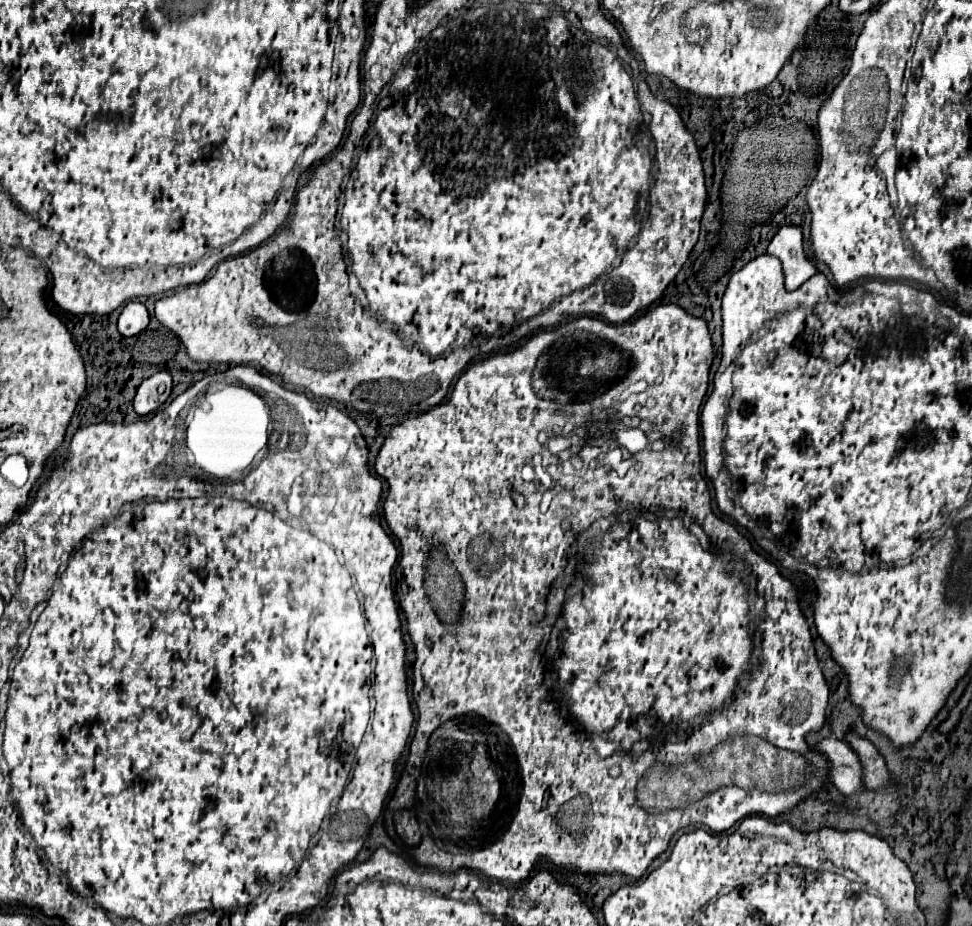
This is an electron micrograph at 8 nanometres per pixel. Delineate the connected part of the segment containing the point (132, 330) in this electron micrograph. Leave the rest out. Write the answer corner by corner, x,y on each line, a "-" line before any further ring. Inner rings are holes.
127,302
119,316
119,332
123,336
135,336
149,324
149,312
141,302

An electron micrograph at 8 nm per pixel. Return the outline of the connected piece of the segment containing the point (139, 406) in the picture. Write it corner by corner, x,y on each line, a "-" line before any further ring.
167,370
155,372
147,380
143,380
141,386
137,388
137,394
135,394
135,400
133,400
135,412
139,416
155,412
161,404
165,404
165,400
171,394
171,388
173,388
171,374

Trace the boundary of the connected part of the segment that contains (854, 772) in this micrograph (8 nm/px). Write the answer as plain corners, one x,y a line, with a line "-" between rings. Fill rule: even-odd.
823,738
817,744
817,750
825,752
831,760
831,782
845,796
853,796
863,790
863,766
857,754
845,740

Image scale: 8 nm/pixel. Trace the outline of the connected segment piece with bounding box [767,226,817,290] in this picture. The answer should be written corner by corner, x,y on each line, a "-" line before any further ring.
783,226
771,240
767,254
781,260
787,290
797,290
805,280
817,274
815,266
803,252
803,236
799,226

